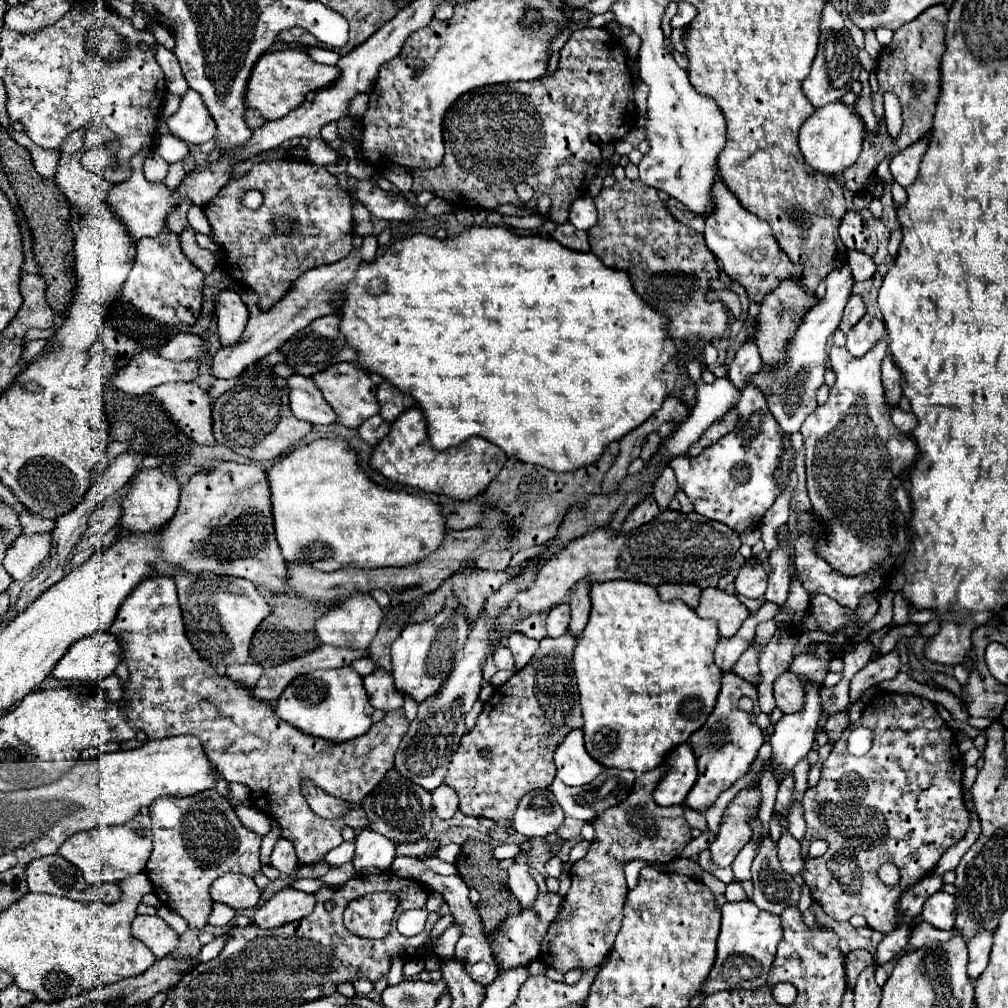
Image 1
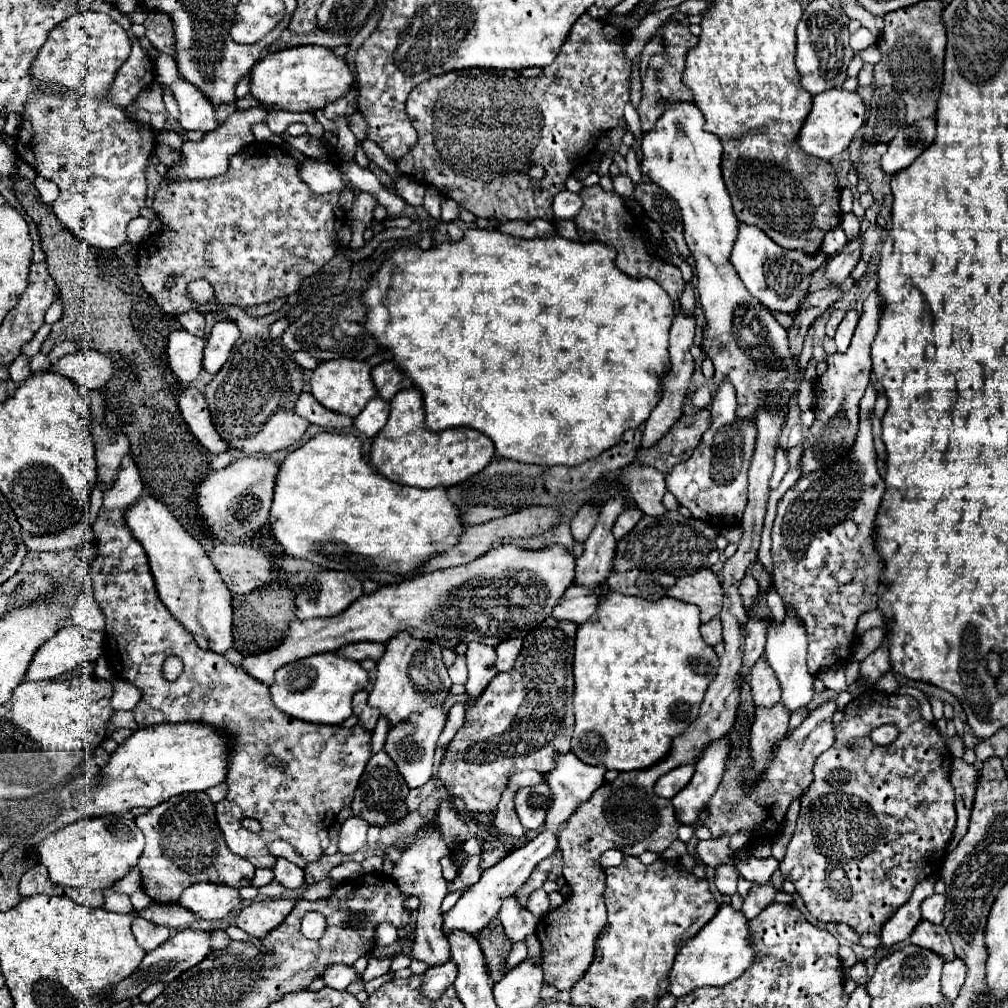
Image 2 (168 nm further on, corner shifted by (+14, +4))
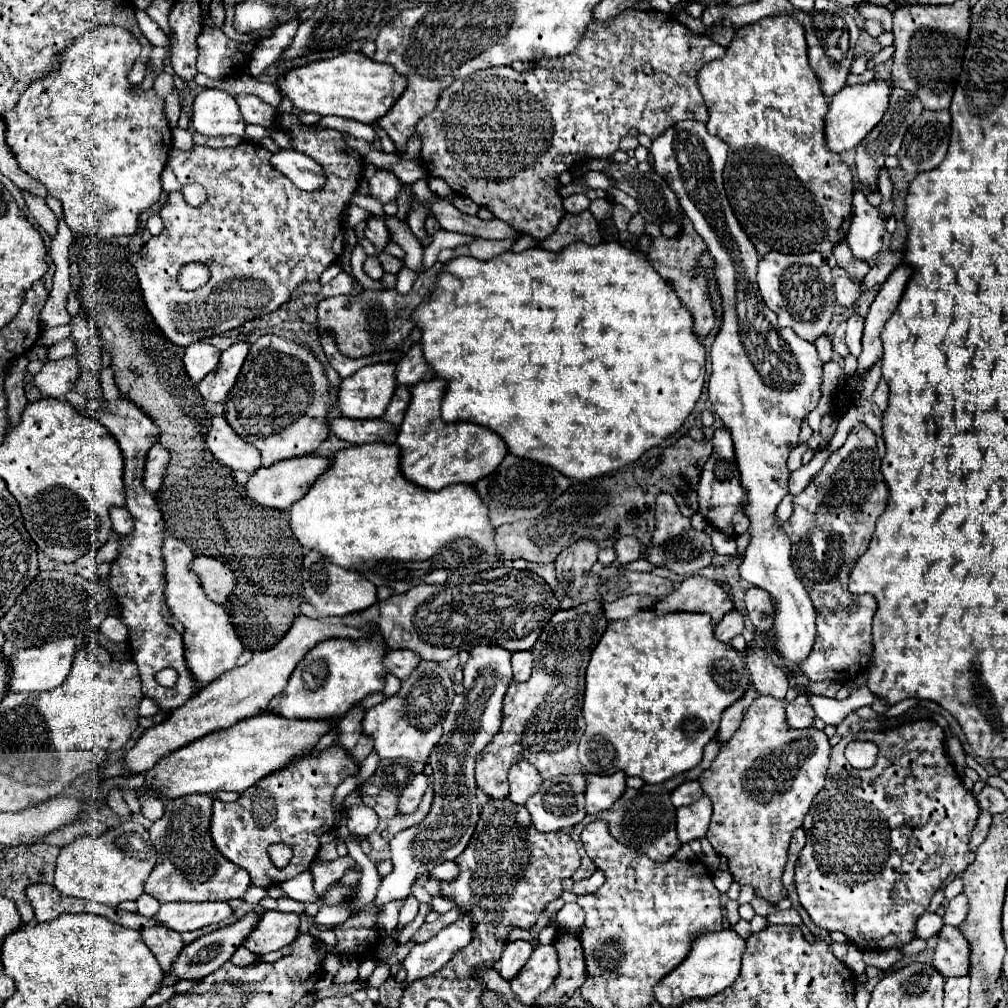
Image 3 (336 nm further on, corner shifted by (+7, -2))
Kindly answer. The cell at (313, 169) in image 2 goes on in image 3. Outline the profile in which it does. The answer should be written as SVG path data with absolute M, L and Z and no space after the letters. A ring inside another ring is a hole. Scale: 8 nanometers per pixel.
M280 149L272 155L270 165L284 173L296 187L306 191L316 191L324 187L324 173L320 165L314 163L314 159L292 151L292 149Z

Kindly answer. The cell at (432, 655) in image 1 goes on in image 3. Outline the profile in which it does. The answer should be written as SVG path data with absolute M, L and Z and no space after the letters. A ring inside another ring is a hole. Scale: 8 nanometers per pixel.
M422 661L420 667L402 681L398 695L384 699L366 711L362 733L374 739L374 751L382 759L406 758L426 763L434 745L438 745L440 729L454 699L454 683L448 673L434 661Z

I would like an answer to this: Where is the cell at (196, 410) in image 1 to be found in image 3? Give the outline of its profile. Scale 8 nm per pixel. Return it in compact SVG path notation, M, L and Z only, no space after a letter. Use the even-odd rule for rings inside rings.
M212 417L206 445L220 463L234 471L246 471L252 475L262 467L260 451L250 443L244 443L224 417Z

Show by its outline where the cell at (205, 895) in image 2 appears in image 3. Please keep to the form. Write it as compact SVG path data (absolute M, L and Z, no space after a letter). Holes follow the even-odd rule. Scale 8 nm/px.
M206 901L204 905L172 905L164 903L152 919L172 931L186 933L206 925L214 925L232 915L232 907L224 901Z

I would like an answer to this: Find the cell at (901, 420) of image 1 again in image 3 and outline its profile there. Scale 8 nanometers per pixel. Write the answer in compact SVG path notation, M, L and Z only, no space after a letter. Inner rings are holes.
M884 379L878 381L878 387L876 387L872 399L874 399L874 403L880 407L880 411L886 409L886 405L888 405L888 385L886 385Z

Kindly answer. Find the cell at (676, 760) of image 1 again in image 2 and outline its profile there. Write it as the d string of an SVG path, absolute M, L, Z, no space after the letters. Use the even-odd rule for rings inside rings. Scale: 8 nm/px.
M681 765L681 767L671 769L663 777L659 777L659 781L655 783L655 793L659 797L671 799L673 795L677 795L689 783L689 779L693 777L693 771L695 771L693 765Z

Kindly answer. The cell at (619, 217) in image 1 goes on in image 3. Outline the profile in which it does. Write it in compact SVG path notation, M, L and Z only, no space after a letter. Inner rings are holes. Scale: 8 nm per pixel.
M594 199L592 205L590 205L590 211L598 221L604 221L612 213L612 203L608 199Z

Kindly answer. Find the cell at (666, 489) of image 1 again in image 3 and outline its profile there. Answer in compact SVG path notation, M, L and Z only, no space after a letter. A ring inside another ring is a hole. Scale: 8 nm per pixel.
M662 493L658 497L654 517L656 517L656 531L652 535L652 545L662 545L690 529L690 519L678 511L678 505L670 493Z

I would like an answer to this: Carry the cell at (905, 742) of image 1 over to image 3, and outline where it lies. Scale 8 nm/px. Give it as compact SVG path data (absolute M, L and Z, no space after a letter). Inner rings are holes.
M914 721L914 723L904 723L896 729L890 731L866 731L866 733L856 733L856 735L846 735L840 739L840 743L836 747L832 747L830 753L830 767L826 773L826 785L824 789L814 797L810 811L804 817L804 825L802 829L806 831L806 847L800 853L798 865L796 865L796 891L800 897L800 905L808 911L810 919L826 929L826 931L840 931L844 933L850 943L854 943L860 951L872 951L872 949L892 949L892 947L904 947L906 943L910 943L916 937L916 921L928 911L928 903L932 899L932 895L940 889L940 885L944 883L944 879L948 875L960 875L974 859L974 853L970 853L968 841L970 841L970 833L976 825L976 819L980 815L980 807L976 797L972 795L972 791L966 791L954 765L950 763L946 749L944 749L944 731L936 721ZM850 741L872 741L878 747L878 759L874 763L874 767L870 769L854 769L846 757L844 757L844 749Z

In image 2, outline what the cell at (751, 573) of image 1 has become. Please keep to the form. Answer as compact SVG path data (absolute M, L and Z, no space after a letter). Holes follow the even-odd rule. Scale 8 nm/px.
M745 575L743 581L741 581L741 585L739 585L739 595L741 595L743 603L749 607L749 605L753 603L753 597L755 597L757 593L759 593L757 581L755 581L751 575Z

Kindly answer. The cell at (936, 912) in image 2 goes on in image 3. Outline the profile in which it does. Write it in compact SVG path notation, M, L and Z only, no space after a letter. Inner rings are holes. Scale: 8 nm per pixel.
M960 893L952 901L948 901L948 907L944 913L944 923L960 925L966 919L966 913L968 913L968 897L964 893Z

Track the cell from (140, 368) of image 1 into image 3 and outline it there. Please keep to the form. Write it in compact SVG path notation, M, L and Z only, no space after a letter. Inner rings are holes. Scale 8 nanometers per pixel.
M74 357L58 359L58 361L46 361L44 367L34 375L34 387L44 397L62 397L70 389L74 389L74 383L78 379L80 365L76 365Z

